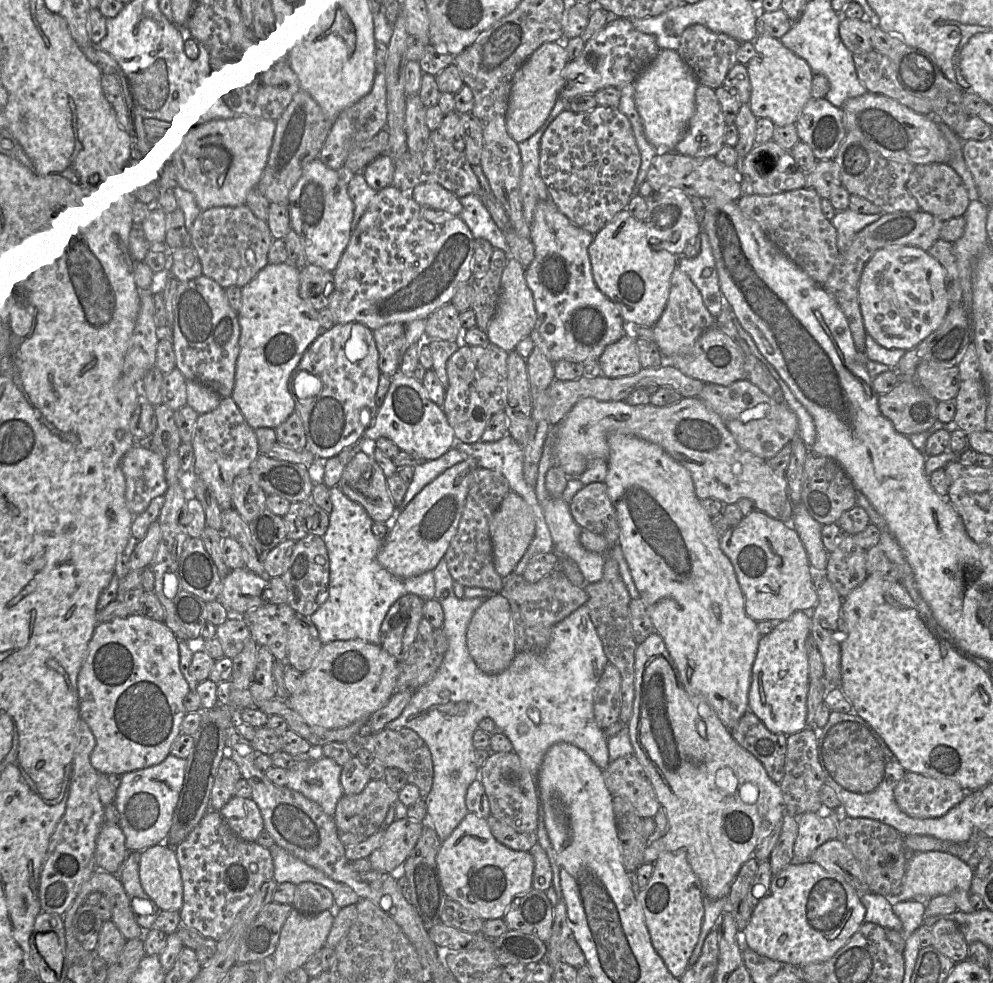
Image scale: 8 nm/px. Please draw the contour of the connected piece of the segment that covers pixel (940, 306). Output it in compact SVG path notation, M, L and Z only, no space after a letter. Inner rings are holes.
M898 246L877 250L865 264L859 282L859 304L866 333L886 349L914 348L939 328L949 310L945 271L928 251L918 247ZM881 315L881 320L877 316Z

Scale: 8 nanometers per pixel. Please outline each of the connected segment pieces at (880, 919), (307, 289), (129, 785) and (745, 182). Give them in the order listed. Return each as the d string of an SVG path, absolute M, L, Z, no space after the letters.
M873 892L860 895L860 900L866 908L864 921L872 922L885 929L892 929L903 934L903 925L893 912L892 905L884 896Z
M309 263L299 269L299 294L317 311L328 307L333 289L333 272Z
M169 754L158 765L122 775L114 804L119 813L118 825L124 833L129 852L141 852L166 841L182 789L185 767L185 759Z
M772 139L755 144L742 162L736 163L741 176L741 194L773 195L806 186L806 175L801 171L790 151L782 148Z

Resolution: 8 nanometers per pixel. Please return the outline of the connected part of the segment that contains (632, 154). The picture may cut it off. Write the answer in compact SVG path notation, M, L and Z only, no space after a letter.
M597 105L585 112L565 109L550 123L540 140L540 175L549 199L572 223L592 234L603 228L619 211L626 209L640 163L632 125L617 108Z

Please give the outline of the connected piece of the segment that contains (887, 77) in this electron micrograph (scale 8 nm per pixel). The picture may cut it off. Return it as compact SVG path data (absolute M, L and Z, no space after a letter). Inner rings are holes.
M872 49L854 53L853 61L858 79L868 92L891 97L916 113L932 116L932 107L927 101L901 86L894 64L887 56Z

